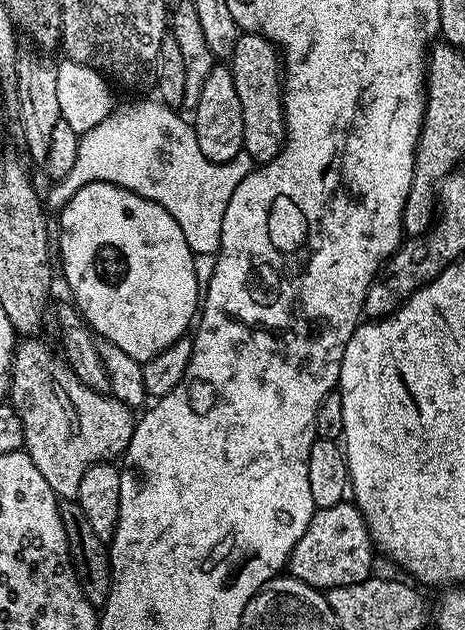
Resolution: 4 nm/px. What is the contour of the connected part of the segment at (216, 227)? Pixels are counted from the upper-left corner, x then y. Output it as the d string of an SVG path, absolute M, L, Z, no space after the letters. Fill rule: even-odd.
M152 100L114 108L107 119L91 127L91 131L80 134L74 165L67 175L49 185L49 194L46 192L43 197L44 204L50 210L60 211L84 185L96 181L118 185L166 209L171 219L179 223L183 239L187 239L194 254L216 254L221 247L227 203L231 203L235 187L253 172L253 156L242 151L233 161L225 161L222 165L208 161L203 151L199 151L192 124L188 120L185 122L176 108Z

